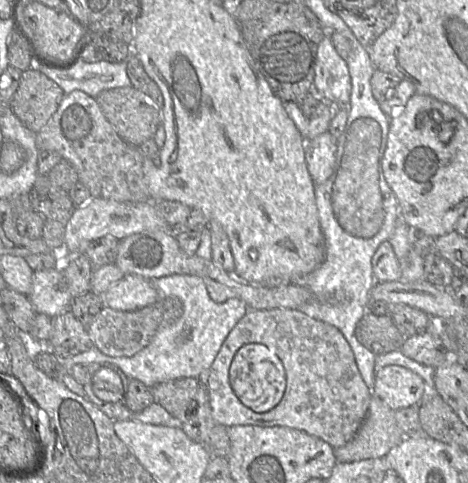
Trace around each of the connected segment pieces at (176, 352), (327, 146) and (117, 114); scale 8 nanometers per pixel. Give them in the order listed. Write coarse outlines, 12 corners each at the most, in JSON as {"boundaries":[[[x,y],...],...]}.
{"boundaries":[[[195,275],[149,280],[182,315],[131,357],[92,346],[60,358],[111,363],[148,388],[205,376],[250,308],[209,296]],[[327,131],[306,142],[314,185],[333,173],[337,140]],[[133,86],[95,98],[125,141],[154,138],[162,109]]]}

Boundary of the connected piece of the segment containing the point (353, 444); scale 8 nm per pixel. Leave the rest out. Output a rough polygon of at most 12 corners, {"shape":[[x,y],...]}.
{"shape":[[376,394],[338,463],[385,457],[405,435]]}

